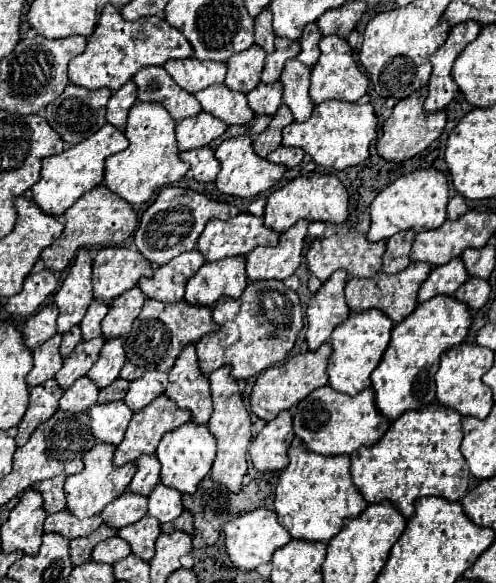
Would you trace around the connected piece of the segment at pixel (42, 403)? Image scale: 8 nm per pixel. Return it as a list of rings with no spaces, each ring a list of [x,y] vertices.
[[[56,379],[44,381],[30,389],[30,405],[18,425],[18,435],[16,435],[18,445],[24,445],[30,439],[30,435],[36,431],[36,427],[54,415],[62,393],[64,389],[56,383]]]

